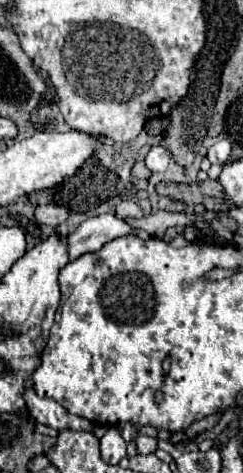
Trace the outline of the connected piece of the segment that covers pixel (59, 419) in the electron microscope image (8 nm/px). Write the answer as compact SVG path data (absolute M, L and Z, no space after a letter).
M27 389L23 397L25 397L26 406L31 411L31 415L43 425L49 425L49 427L53 427L57 431L65 431L65 429L71 429L71 431L93 431L95 429L95 425L91 421L67 413L57 401L43 399L31 389Z

